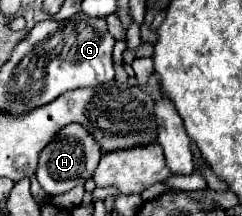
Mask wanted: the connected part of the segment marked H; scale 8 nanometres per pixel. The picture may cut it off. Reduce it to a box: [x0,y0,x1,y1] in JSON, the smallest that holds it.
[36,125,100,197]

